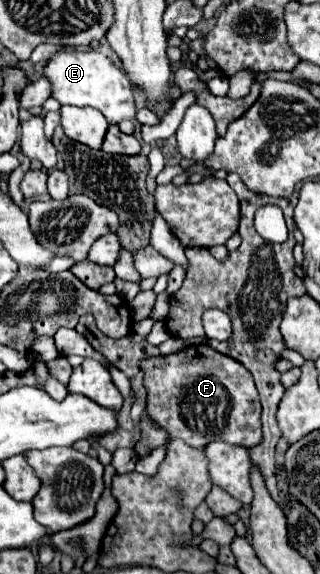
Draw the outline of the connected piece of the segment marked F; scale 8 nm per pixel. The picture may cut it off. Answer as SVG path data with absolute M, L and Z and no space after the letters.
M208 344L186 346L168 356L140 360L144 388L148 392L148 414L172 438L182 438L188 446L202 448L214 440L252 448L260 444L260 398L250 380L250 372L238 360L216 352Z

